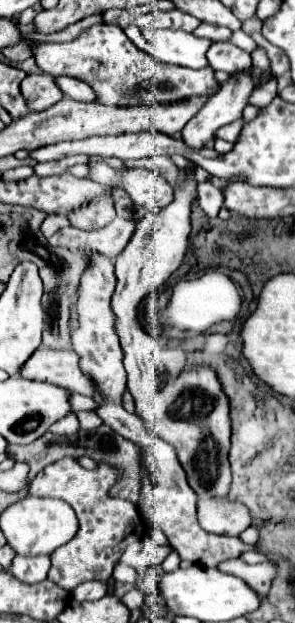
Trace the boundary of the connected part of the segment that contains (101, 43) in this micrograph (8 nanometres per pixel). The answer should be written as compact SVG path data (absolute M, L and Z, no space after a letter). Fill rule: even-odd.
M93 24L81 36L63 44L41 44L33 48L37 66L51 76L73 76L87 82L97 96L97 102L105 106L135 106L135 104L157 104L165 106L169 102L181 102L191 96L213 96L219 90L213 68L181 68L173 64L157 62L153 56L137 50L133 42L125 38L125 32L119 26L111 24ZM143 80L153 80L155 84L171 84L171 90L149 92L137 90L137 84Z

